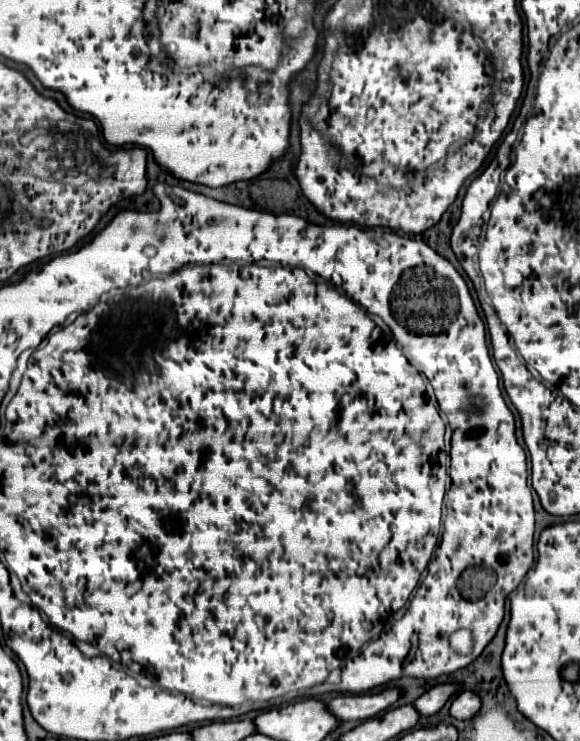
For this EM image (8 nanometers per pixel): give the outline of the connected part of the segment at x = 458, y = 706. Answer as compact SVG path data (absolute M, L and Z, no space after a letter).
M462 690L454 700L452 700L452 708L450 714L458 720L470 720L474 714L478 714L482 706L482 700L476 692L472 690Z

